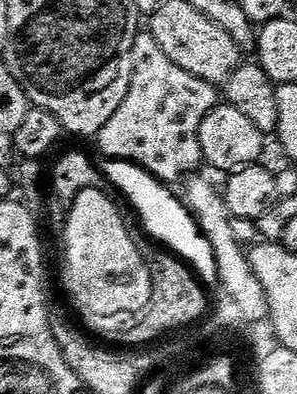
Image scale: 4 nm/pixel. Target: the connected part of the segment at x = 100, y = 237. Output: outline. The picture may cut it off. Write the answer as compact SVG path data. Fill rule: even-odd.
M84 189L74 199L65 220L65 289L69 297L89 317L107 315L144 314L151 299L151 271L143 259L135 239L129 234L130 226L125 225L125 217L117 210L115 202L104 189Z

